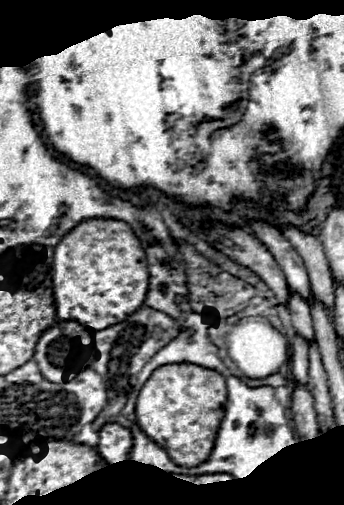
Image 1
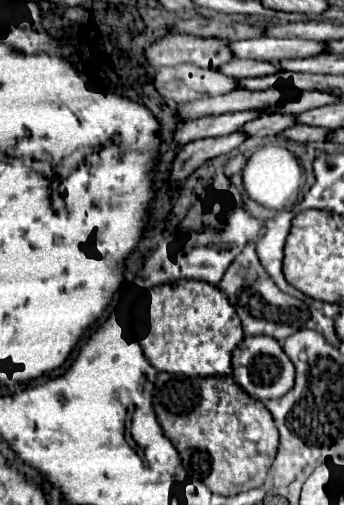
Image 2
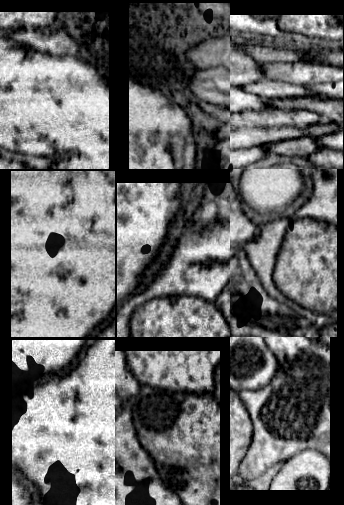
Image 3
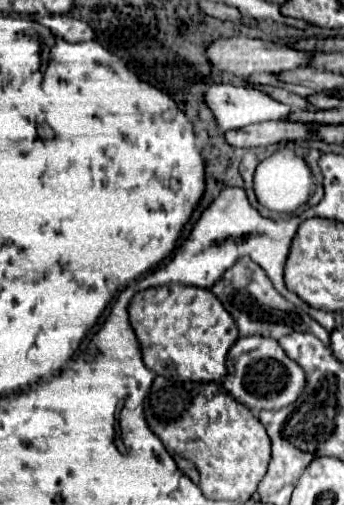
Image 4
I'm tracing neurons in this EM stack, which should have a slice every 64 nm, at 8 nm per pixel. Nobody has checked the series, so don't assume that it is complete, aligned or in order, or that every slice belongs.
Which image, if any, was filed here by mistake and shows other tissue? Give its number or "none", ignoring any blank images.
none

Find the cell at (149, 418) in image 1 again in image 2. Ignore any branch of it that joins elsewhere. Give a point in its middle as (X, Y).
(327, 257)

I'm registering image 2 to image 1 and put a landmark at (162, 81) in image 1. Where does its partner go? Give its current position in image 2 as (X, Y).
(0, 248)

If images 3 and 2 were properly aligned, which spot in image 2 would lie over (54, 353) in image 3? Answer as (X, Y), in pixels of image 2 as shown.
(49, 359)

